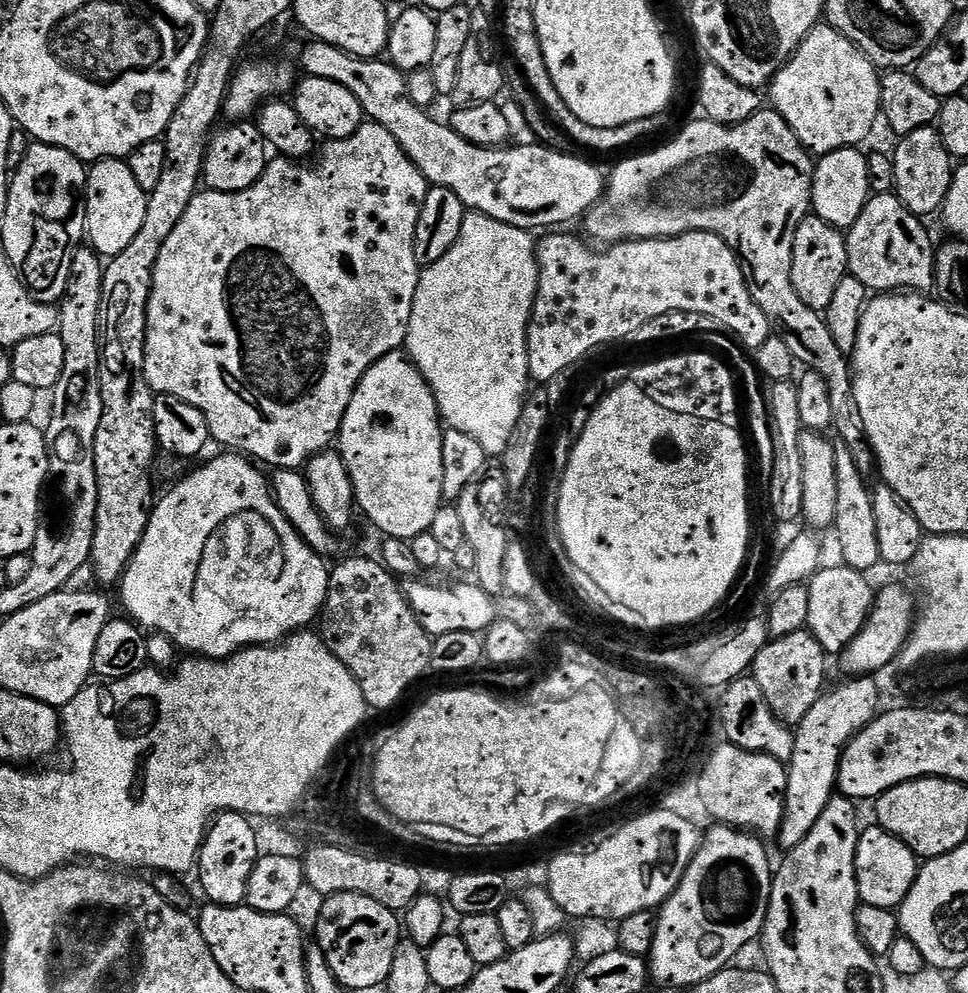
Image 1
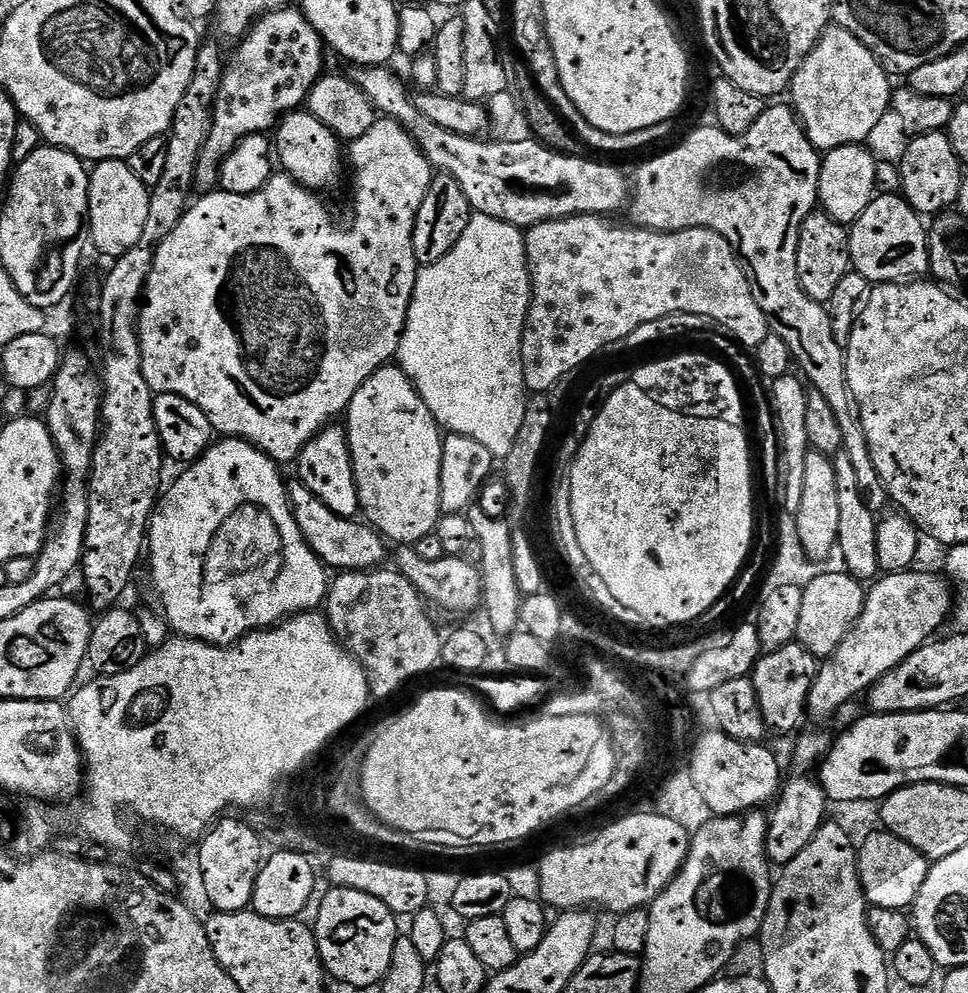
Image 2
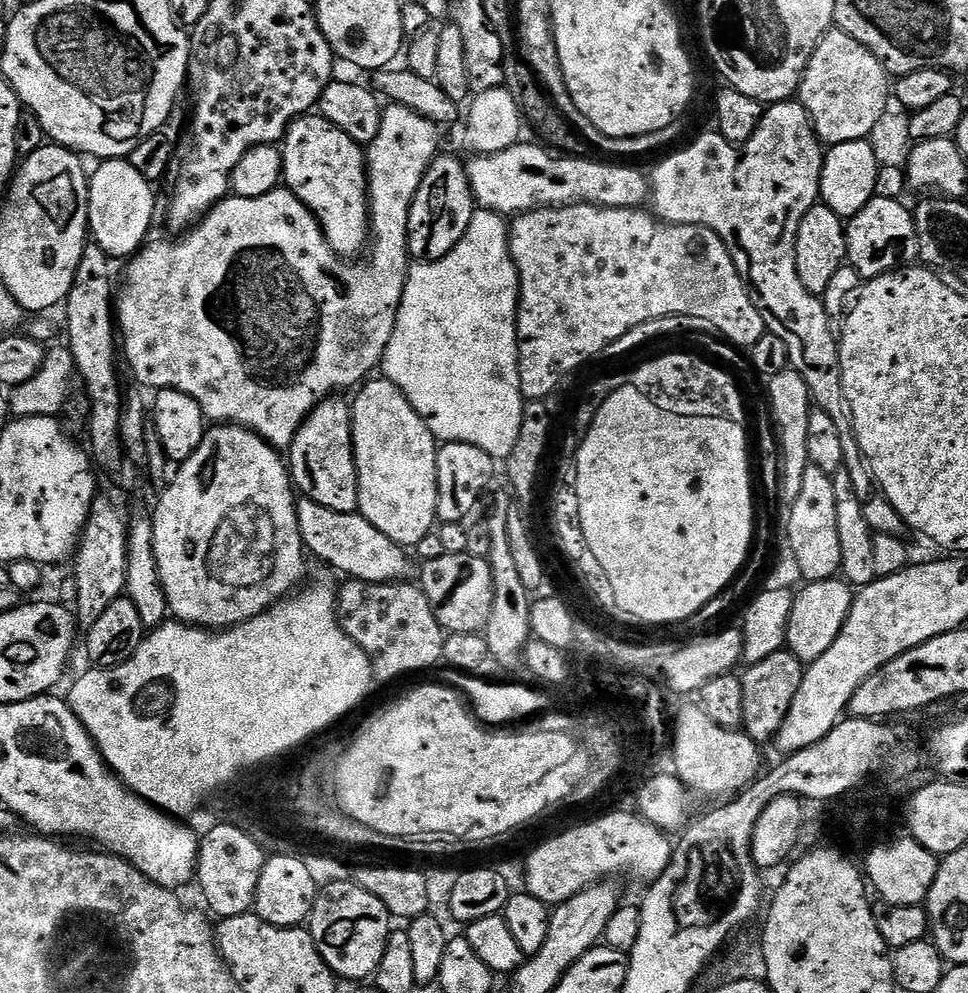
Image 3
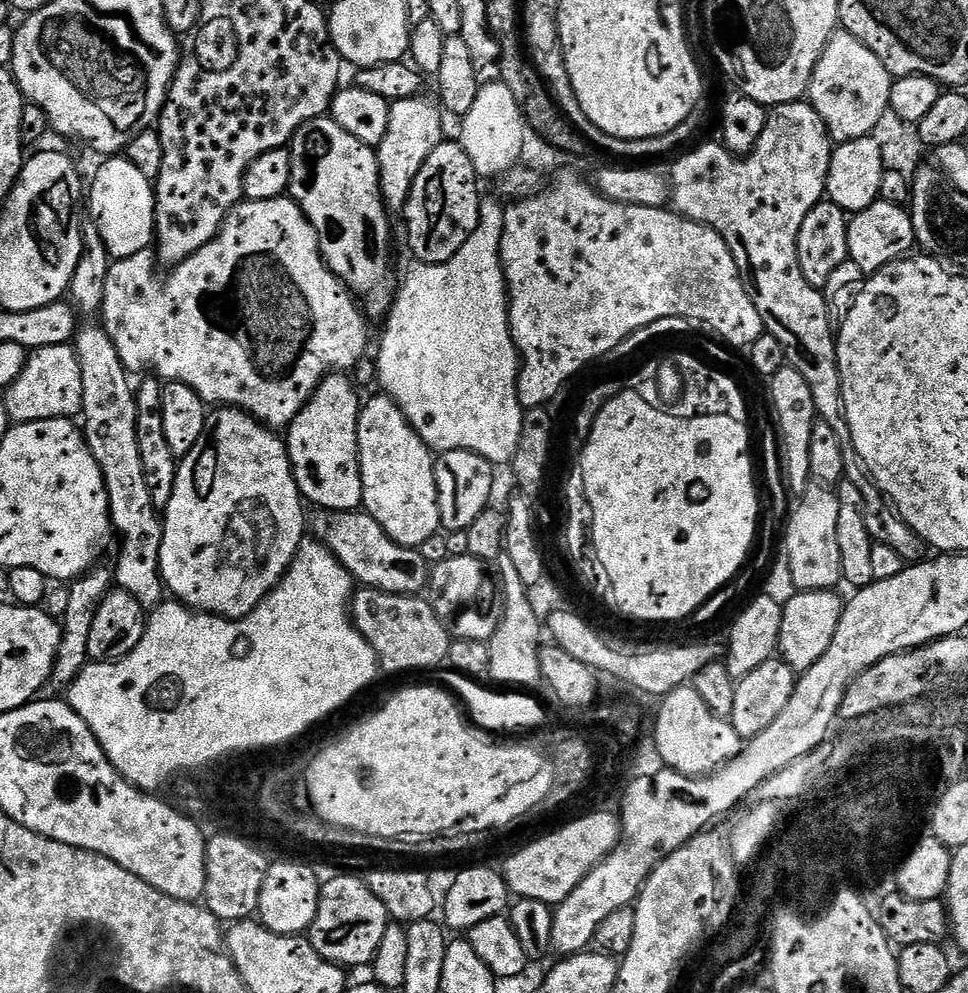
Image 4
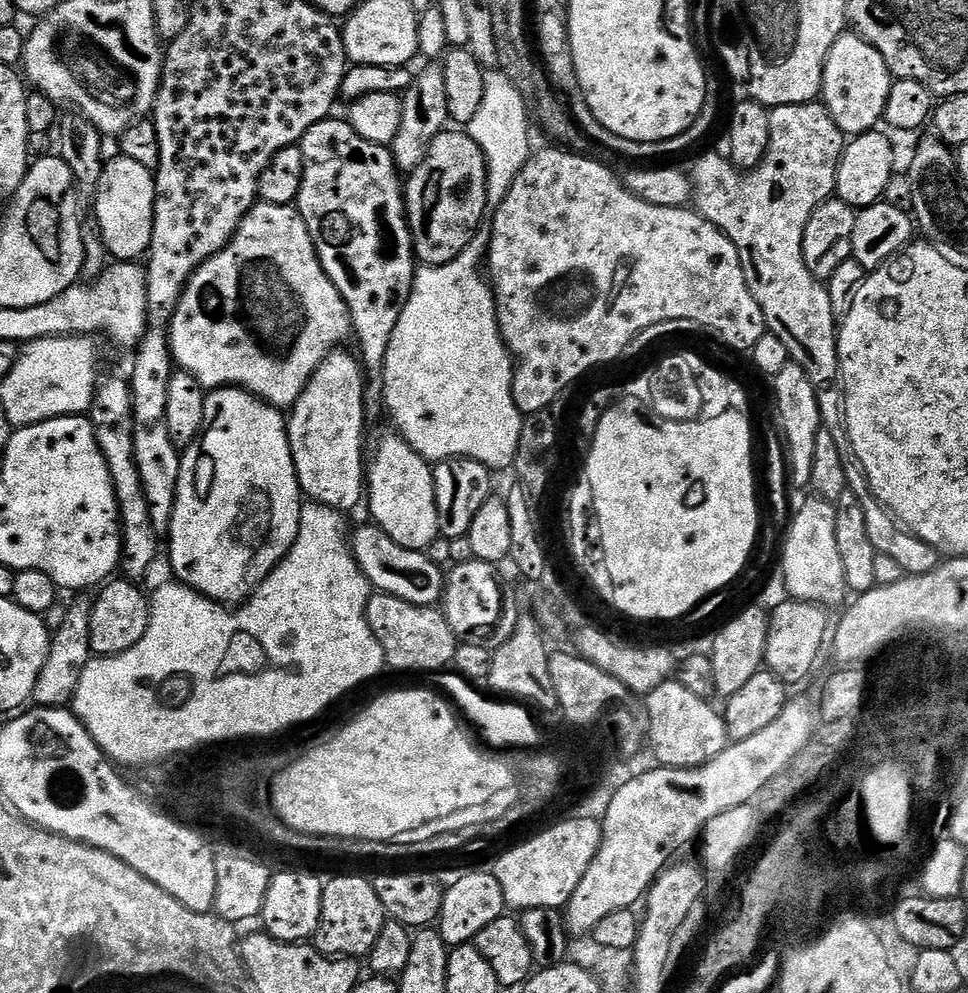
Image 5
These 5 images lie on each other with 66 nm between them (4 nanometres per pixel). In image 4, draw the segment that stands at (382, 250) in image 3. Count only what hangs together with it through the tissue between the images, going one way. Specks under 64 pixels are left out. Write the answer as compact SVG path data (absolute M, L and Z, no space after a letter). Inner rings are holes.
M421 94L408 100L391 101L386 134L376 148L376 158L380 163L380 193L384 196L385 205L392 210L403 209L408 203L408 195L414 186L414 178L418 178L418 170L422 170L426 158L430 158L433 150L445 139L445 117L441 109L435 103L432 105L426 96ZM287 195L269 200L244 200L225 217L220 232L212 241L171 269L172 276L163 280L156 276L156 268L158 269L158 260L151 251L112 260L106 274L106 290L98 313L99 319L110 334L114 350L118 350L118 358L122 358L129 373L136 374L149 368L152 371L149 373L155 374L161 381L190 386L190 390L194 390L204 399L205 405L242 408L245 412L251 412L255 420L273 430L287 429L292 419L308 405L308 400L321 380L325 376L333 375L337 370L354 367L368 348L369 317L358 303L357 297L328 269L320 253L314 226L310 226L299 204Z

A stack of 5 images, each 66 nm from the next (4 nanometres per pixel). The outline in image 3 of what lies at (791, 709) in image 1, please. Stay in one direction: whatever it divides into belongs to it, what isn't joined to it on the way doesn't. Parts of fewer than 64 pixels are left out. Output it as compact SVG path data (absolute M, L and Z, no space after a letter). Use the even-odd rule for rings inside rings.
M781 650L770 654L762 662L745 667L742 672L742 714L743 731L757 744L767 745L779 732L786 714L790 710L790 702L794 702L794 694L798 694L798 686L802 686L805 665L792 652Z

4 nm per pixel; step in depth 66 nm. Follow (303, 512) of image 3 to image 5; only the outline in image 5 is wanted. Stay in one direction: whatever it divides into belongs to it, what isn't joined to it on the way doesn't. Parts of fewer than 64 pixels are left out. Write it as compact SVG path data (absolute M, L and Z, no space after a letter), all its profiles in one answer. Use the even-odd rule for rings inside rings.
M367 523L357 532L351 533L350 547L353 558L364 571L364 576L373 589L418 606L439 605L444 594L445 569L430 562L427 551L419 552L398 546L398 542L394 542L394 538L377 528L375 523Z

